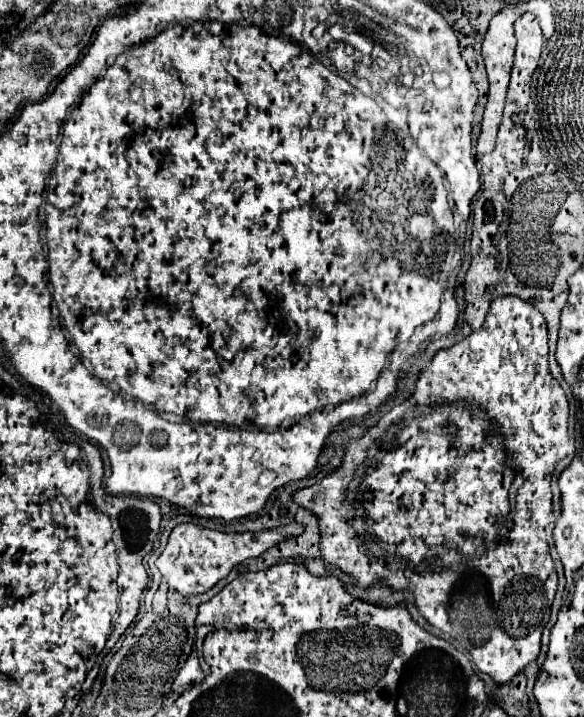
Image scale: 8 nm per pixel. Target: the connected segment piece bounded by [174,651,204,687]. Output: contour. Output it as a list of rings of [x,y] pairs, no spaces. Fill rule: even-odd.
[[[196,651],[188,657],[188,661],[185,662],[182,669],[180,669],[176,679],[176,687],[182,687],[182,685],[188,685],[192,681],[200,681],[204,675],[202,675],[202,669],[198,665],[198,657],[196,657]]]

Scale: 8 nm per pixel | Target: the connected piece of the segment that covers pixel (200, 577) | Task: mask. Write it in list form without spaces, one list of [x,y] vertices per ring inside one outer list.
[[[180,523],[172,529],[168,543],[160,557],[156,559],[156,567],[164,575],[170,587],[174,587],[178,593],[184,597],[188,595],[198,595],[208,589],[212,589],[220,579],[224,579],[238,563],[250,559],[250,557],[260,557],[266,553],[274,543],[282,543],[282,539],[292,539],[294,535],[302,535],[300,523],[292,525],[282,525],[274,529],[264,529],[258,533],[220,533],[212,529],[204,529],[194,523]]]

